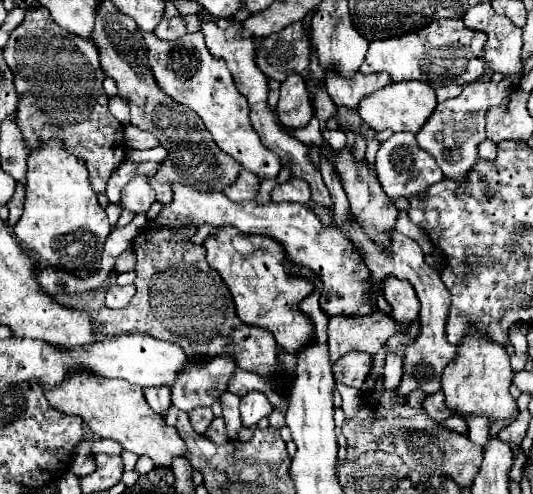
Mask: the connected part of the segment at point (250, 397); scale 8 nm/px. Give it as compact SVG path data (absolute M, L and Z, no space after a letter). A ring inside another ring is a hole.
M251 392L241 398L241 420L243 426L255 426L261 418L269 416L273 412L271 402L261 392Z

